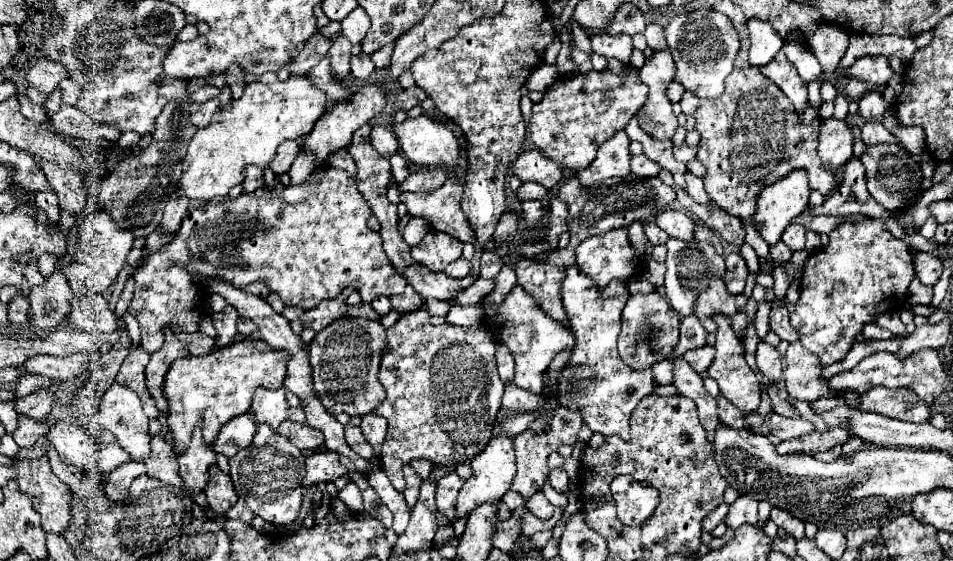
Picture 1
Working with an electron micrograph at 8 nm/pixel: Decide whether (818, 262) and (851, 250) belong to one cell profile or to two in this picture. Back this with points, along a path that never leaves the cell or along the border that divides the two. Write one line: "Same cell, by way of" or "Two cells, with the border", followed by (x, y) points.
Same cell, by way of (826, 258)

